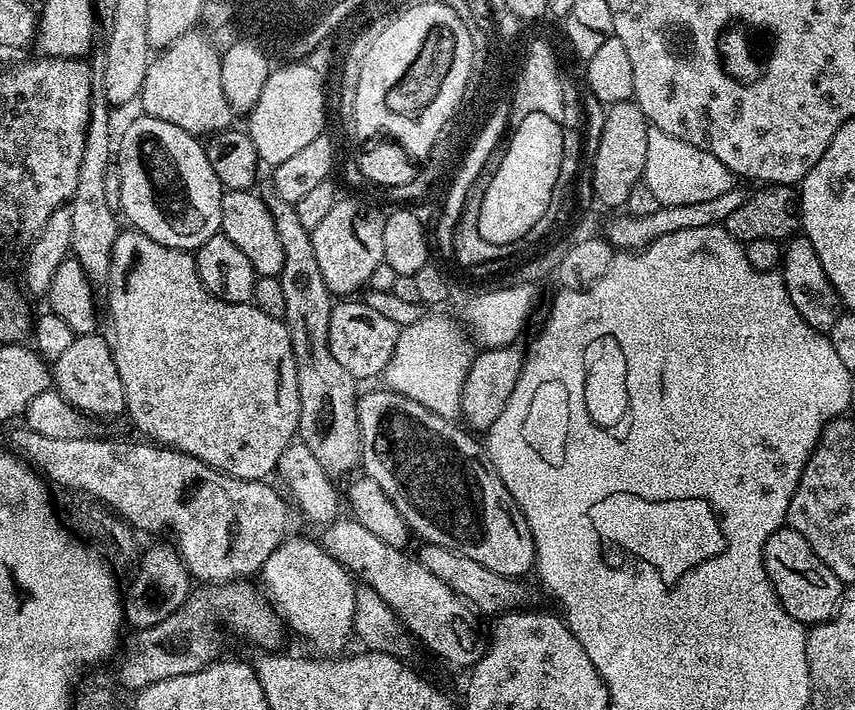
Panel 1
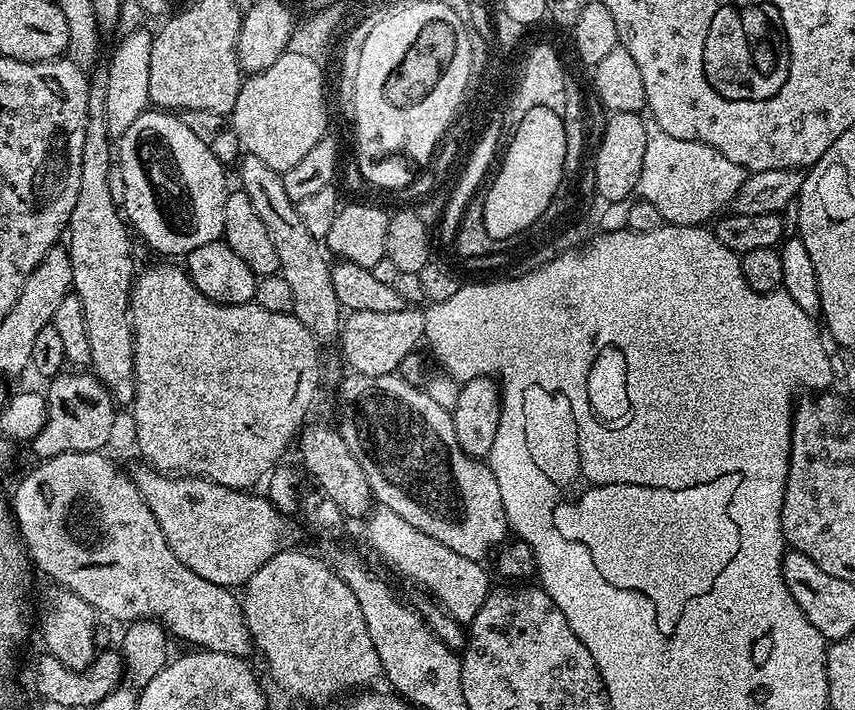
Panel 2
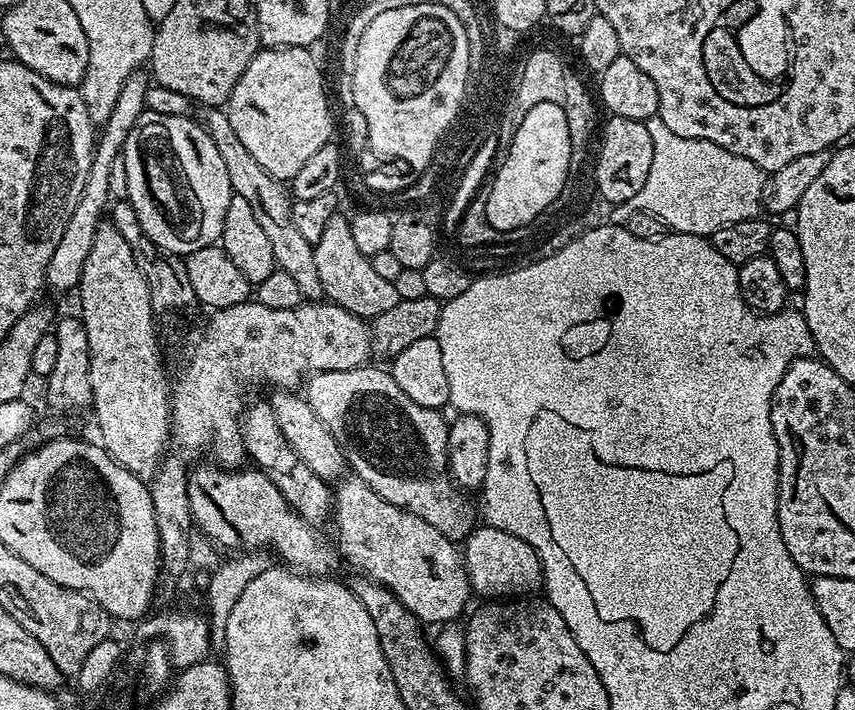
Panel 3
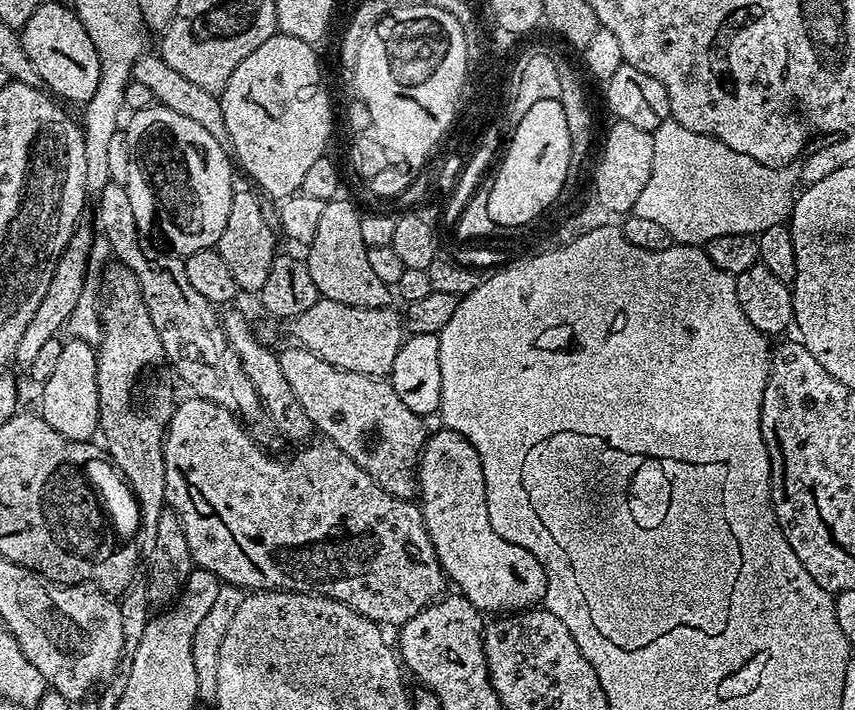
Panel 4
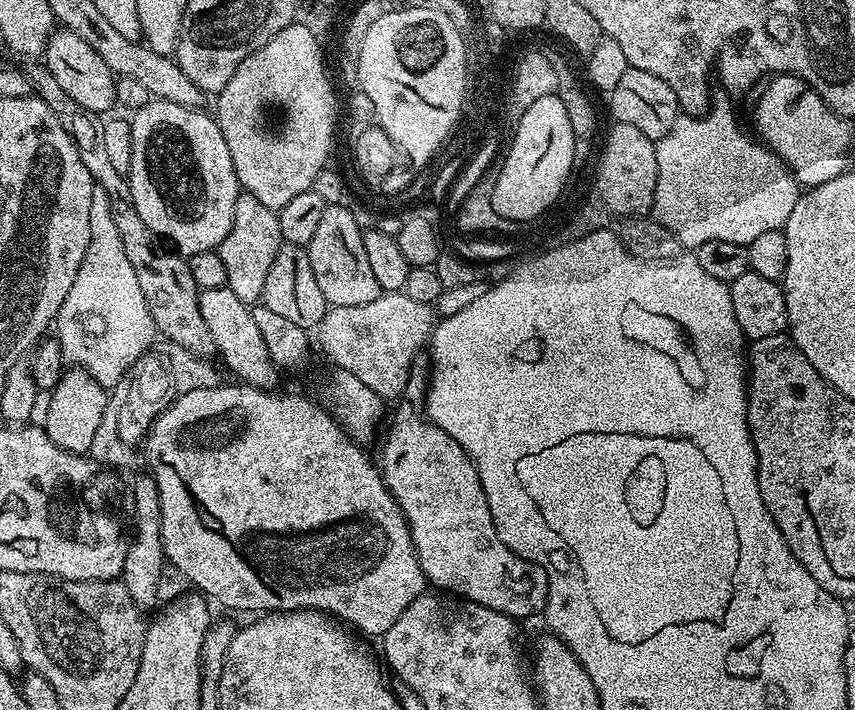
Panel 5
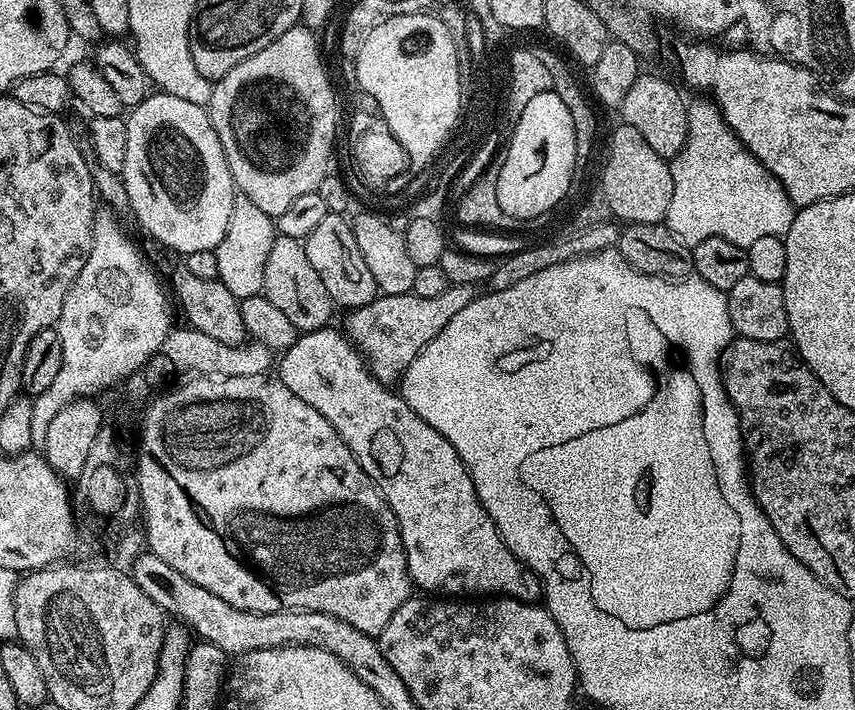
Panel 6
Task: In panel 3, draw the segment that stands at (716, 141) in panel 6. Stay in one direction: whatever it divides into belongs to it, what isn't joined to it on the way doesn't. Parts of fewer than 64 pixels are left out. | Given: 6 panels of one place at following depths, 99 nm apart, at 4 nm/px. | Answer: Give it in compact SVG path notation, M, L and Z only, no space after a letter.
M658 118L647 121L650 139L654 141L654 162L650 162L650 174L634 198L615 205L611 219L626 222L630 214L645 212L654 214L664 223L665 229L682 234L703 230L711 234L730 222L742 222L759 217L764 202L766 173L750 158L730 154L714 142L682 138L673 134Z

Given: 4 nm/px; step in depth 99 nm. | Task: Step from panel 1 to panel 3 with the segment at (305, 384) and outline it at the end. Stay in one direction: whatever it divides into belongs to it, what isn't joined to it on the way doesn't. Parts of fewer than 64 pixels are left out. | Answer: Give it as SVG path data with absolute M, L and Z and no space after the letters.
M208 106L203 109L202 123L210 134L214 146L218 146L218 154L226 166L226 175L230 177L230 186L235 195L246 198L250 202L254 215L258 218L262 230L270 242L270 250L274 250L274 258L279 271L290 274L298 285L301 297L308 302L320 302L324 300L322 281L318 278L318 265L314 262L314 246L302 238L298 226L294 226L294 214L292 213L293 197L286 187L285 181L276 180L258 162L254 162L253 156L242 146L238 139L238 133L234 126L230 126L230 118L227 111L220 106Z

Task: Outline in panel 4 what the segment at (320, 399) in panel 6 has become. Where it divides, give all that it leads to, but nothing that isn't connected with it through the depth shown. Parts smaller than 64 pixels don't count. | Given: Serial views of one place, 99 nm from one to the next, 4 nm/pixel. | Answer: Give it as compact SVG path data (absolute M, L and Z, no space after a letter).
M445 426L438 428L424 441L424 451L420 454L418 503L445 577L451 587L453 584L456 587L453 589L465 596L481 614L511 614L543 605L546 594L544 564L538 562L530 550L506 542L506 538L490 526L490 514L486 510L486 478L482 474L482 458L478 458L478 450L455 430Z

